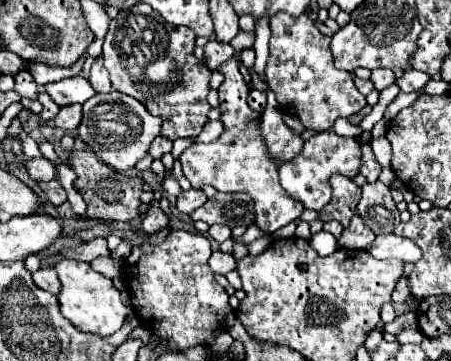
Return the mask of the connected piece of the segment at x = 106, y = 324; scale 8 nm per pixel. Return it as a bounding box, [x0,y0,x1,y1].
[53,258,131,336]

